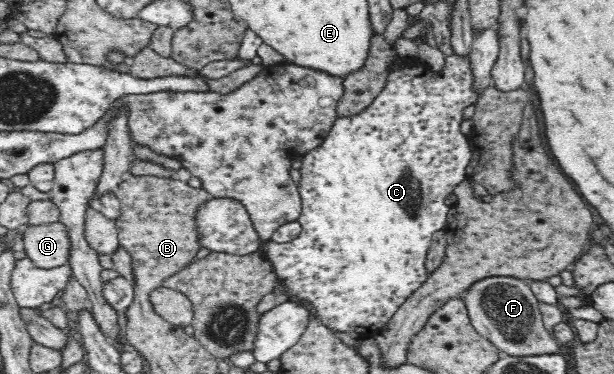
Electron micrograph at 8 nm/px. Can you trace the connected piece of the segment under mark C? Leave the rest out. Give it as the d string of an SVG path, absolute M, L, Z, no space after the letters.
M460 56L446 57L446 63L440 70L432 70L423 64L417 57L408 60L406 65L398 70L390 71L382 92L374 98L368 108L358 112L354 117L338 117L329 134L326 135L320 146L308 150L301 155L302 165L298 169L301 177L296 186L301 196L301 214L297 218L301 231L294 240L278 243L272 239L262 241L260 251L267 255L274 265L277 274L276 286L272 292L284 294L288 301L307 301L316 309L317 316L334 334L345 332L358 332L358 328L369 328L372 336L389 324L394 313L404 304L404 301L414 294L415 290L428 278L425 270L427 252L430 248L433 234L444 230L449 218L450 206L446 205L446 198L454 192L454 188L466 180L467 168L472 158L471 148L466 136L462 133L464 108L473 109L478 100L478 93L472 89L472 69L469 58Z

